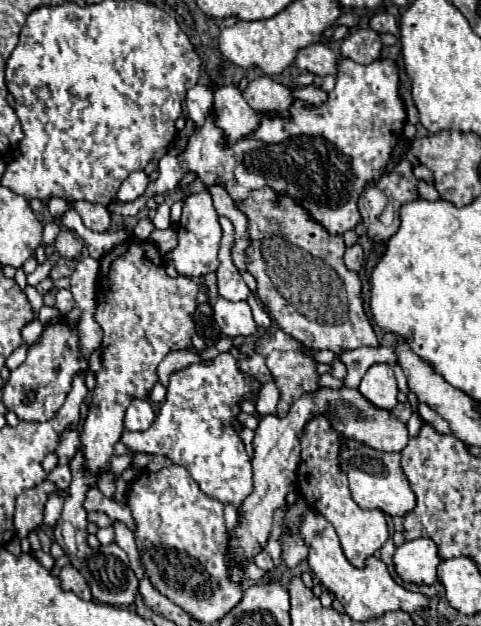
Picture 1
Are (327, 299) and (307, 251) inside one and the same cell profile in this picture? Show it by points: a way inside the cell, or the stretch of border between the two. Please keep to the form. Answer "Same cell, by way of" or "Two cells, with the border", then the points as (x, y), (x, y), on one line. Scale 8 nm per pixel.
Same cell, by way of (325, 280), (309, 259)

